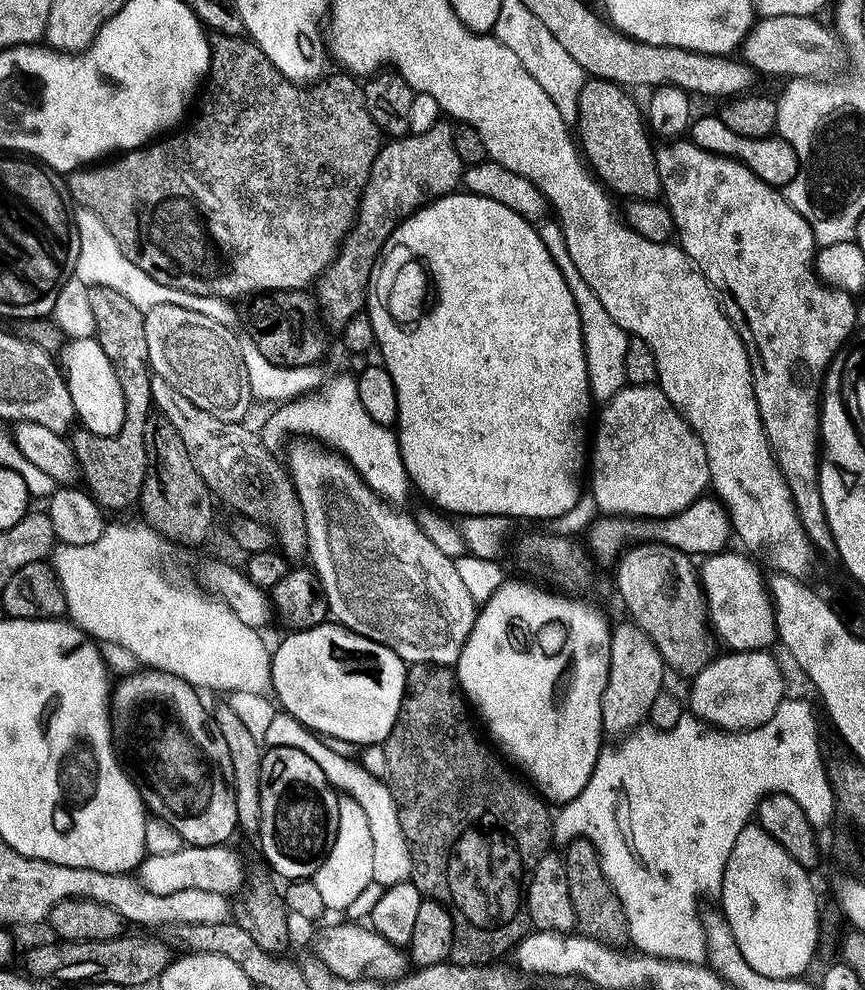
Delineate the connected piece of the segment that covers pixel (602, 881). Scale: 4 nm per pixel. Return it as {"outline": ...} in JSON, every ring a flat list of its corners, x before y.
{"outline":[[581,839,567,841,565,848,568,849,563,849,562,855,566,866,566,886,570,886,570,902,574,902,575,931,612,948,624,948,629,943,626,910,622,910,618,894,602,870,598,850,589,840]]}

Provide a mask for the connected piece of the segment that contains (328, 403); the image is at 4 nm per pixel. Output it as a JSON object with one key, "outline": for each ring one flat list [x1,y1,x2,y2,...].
{"outline":[[336,376,320,385,314,392,308,393,295,400,281,403,280,408,264,424,262,439,268,449,275,449,280,436,286,432,297,432,300,438,317,436,321,445,335,450,352,465,382,500,400,506,410,493,410,481,400,453,400,442,397,433,392,428,378,426,370,414,366,414,362,402,358,399,356,376]]}

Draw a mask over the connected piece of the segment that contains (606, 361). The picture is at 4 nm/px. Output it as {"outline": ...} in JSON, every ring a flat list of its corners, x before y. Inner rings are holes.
{"outline":[[545,218,539,221,538,231,546,250,550,250,550,258,554,258,558,270,562,270,566,286,570,286,570,294,574,294,574,302,578,306,578,314,582,322,584,354,588,367,588,390,591,399,607,402,611,396,618,394,618,390,625,387,626,384,626,346,628,345,629,333,624,332,622,326,618,326,618,322,614,322,614,318,610,318,610,314,606,314,606,306,602,306,602,302,598,302,598,294,594,294,594,290,590,290,590,286,586,286,586,278,582,278,582,274,578,274,578,266,574,266,574,261,570,258,570,250,566,250,566,240,555,219]]}

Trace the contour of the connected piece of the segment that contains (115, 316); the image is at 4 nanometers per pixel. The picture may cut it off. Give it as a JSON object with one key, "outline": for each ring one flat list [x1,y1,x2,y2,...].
{"outline":[[89,287,88,301,90,310,94,314,96,327,94,338,102,346,102,350,106,350,106,358,112,363,118,382,124,387,124,421,113,436,99,436,93,432,77,431,77,436,71,437,70,445,83,487,88,495,96,499,101,508,112,513,119,508,128,508,131,504,133,507,139,501,142,482,148,469,144,427,149,422,154,405,152,389,149,387,146,326,142,309,134,306,126,298,122,298,118,290]]}

